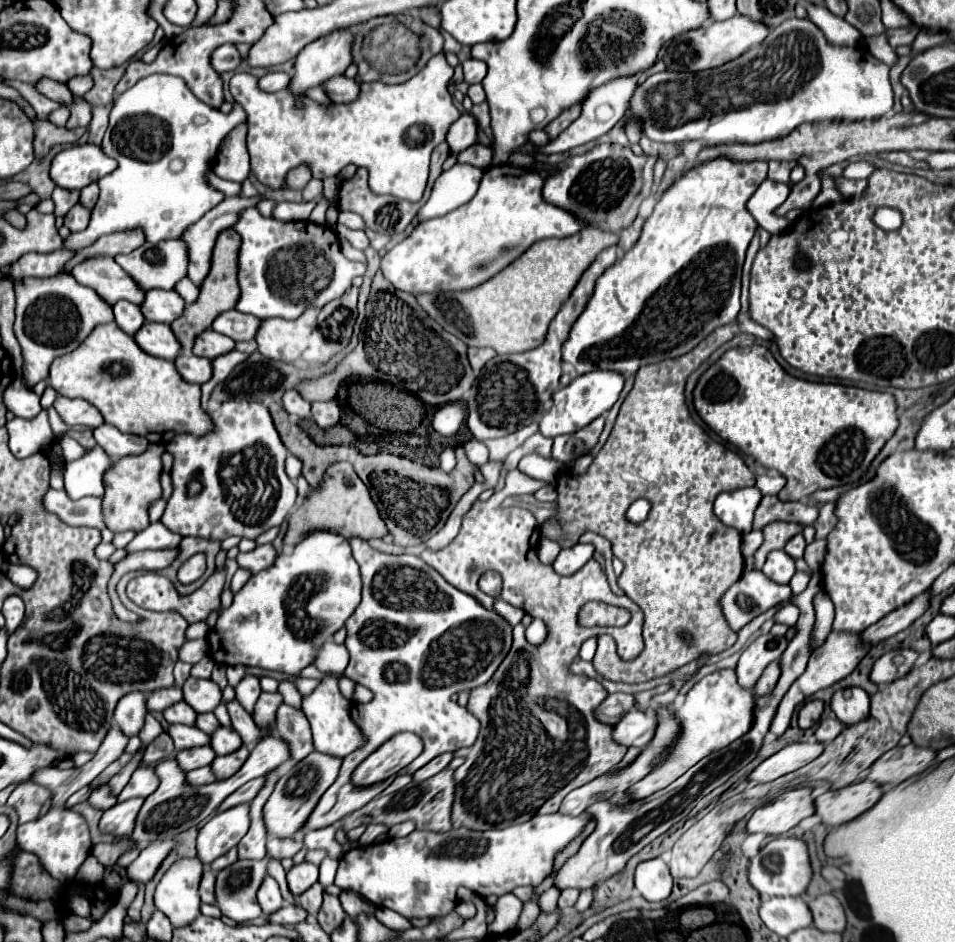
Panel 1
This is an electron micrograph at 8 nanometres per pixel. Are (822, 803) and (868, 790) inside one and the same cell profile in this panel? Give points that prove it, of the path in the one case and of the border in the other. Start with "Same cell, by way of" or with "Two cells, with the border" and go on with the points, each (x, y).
Same cell, by way of (863, 793)

